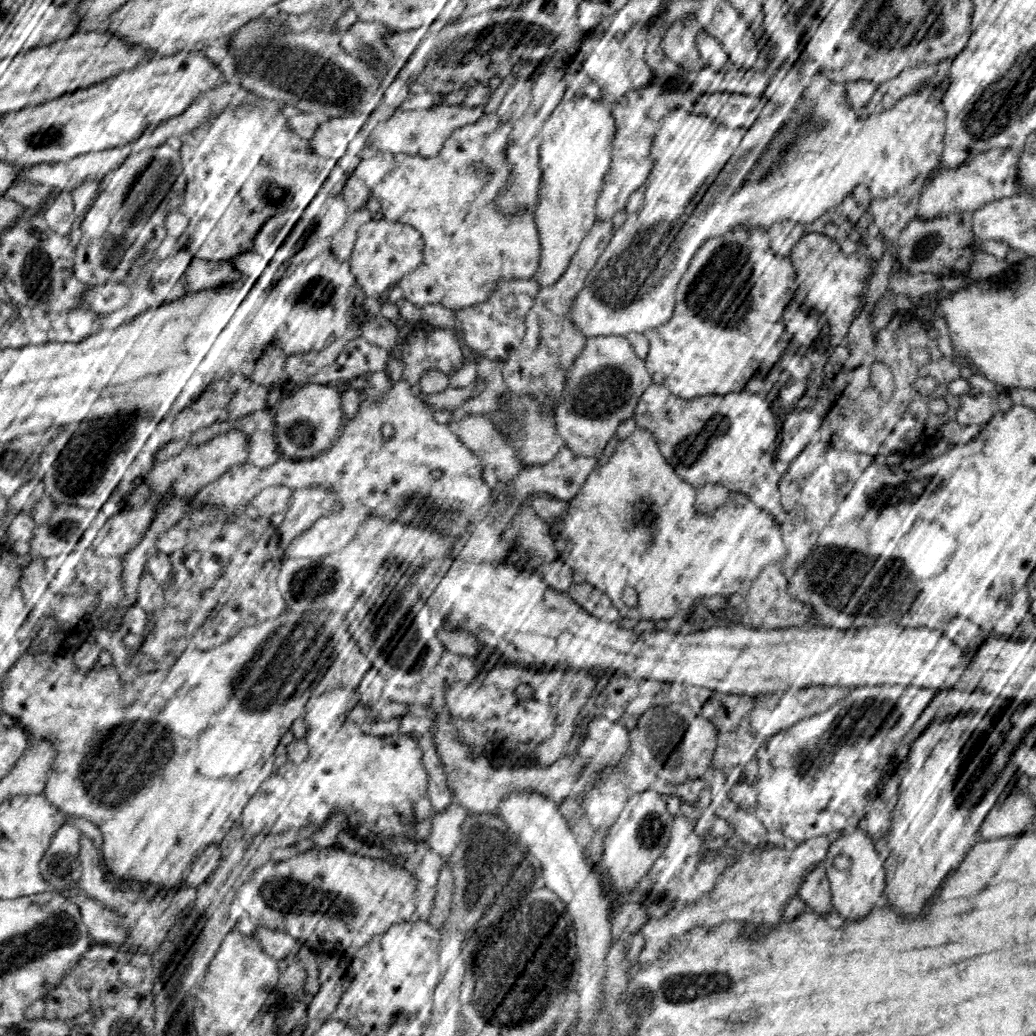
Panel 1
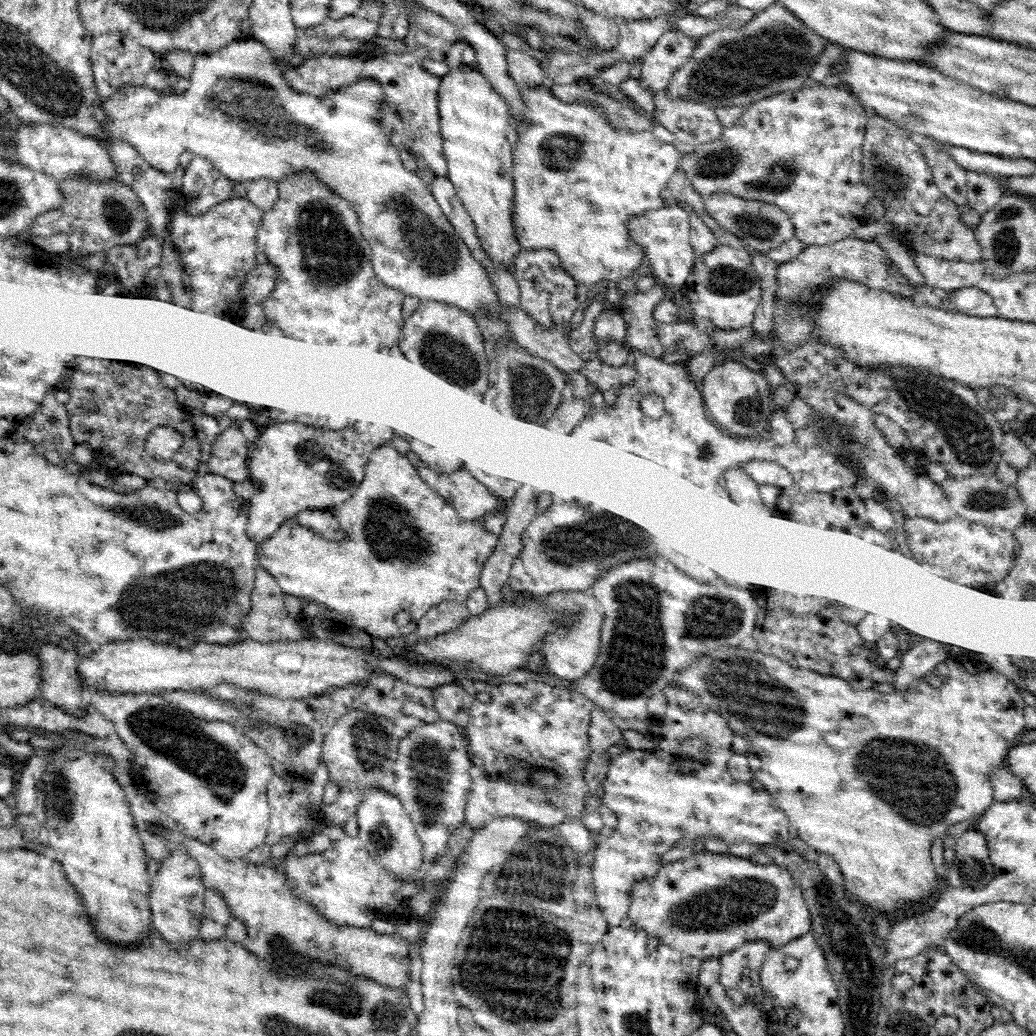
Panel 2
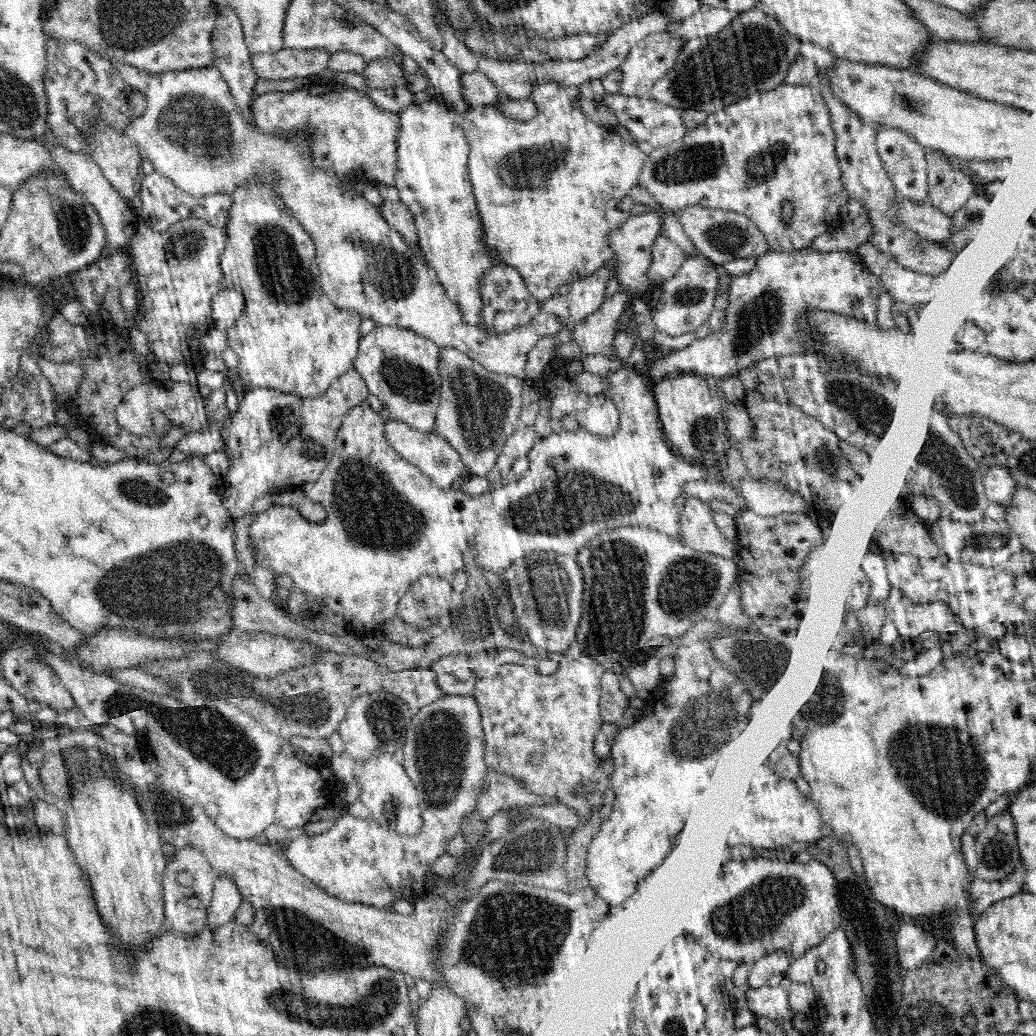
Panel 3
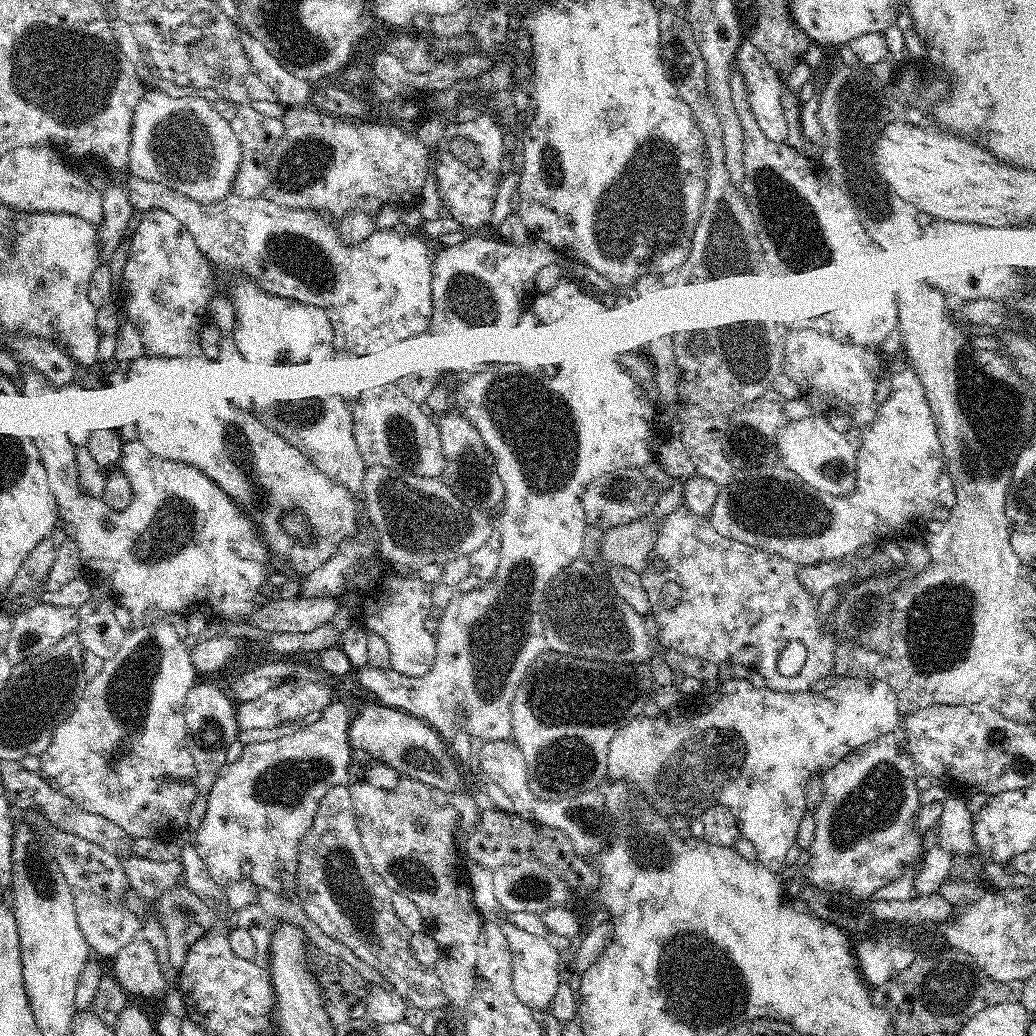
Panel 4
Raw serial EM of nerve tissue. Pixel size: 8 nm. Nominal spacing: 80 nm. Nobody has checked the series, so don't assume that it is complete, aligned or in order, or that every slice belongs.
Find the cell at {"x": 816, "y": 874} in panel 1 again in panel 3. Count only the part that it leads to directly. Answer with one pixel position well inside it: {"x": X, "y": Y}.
{"x": 226, "y": 899}

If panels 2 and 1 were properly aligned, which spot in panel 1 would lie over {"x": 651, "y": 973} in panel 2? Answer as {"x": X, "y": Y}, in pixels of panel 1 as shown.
{"x": 383, "y": 969}

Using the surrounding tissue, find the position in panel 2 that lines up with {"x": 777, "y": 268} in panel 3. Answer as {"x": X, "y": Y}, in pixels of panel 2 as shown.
{"x": 817, "y": 257}

